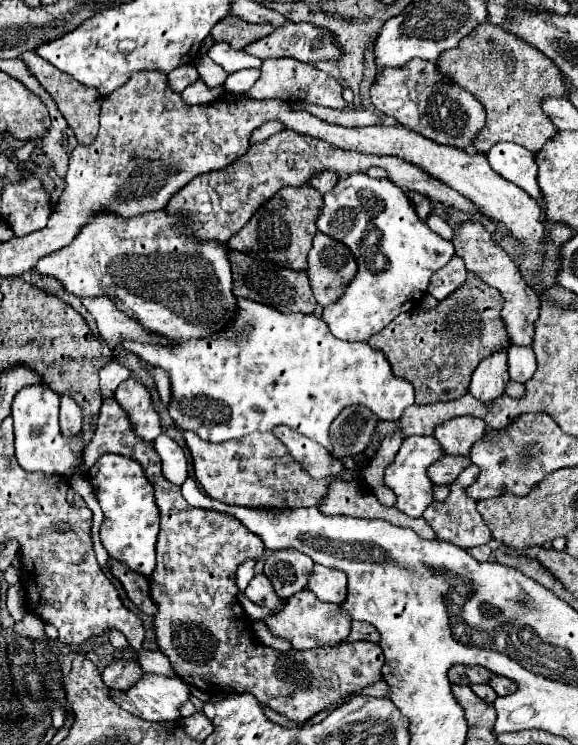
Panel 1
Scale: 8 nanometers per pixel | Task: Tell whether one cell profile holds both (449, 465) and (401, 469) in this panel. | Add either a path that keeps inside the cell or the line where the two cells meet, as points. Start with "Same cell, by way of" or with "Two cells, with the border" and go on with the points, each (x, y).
Two cells, with the border (433, 485), (427, 473), (428, 466), (430, 466), (430, 464), (433, 464), (434, 462), (437, 462), (442, 456), (444, 456), (445, 453)

